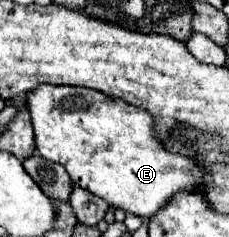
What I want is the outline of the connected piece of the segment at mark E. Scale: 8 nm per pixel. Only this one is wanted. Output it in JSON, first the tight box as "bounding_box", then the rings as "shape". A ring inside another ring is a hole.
{"bounding_box":[26,85,196,217],"shape":[[[38,85],[26,93],[34,127],[36,153],[64,165],[74,185],[104,199],[110,207],[152,217],[176,191],[196,189],[196,165],[190,157],[170,153],[154,137],[152,115],[126,101],[112,101],[92,89]]]}

